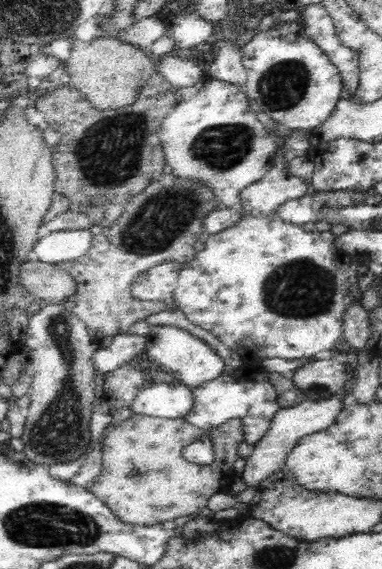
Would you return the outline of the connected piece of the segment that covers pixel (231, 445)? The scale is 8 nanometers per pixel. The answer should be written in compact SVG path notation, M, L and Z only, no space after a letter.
M134 415L118 426L106 426L102 432L102 472L96 476L90 491L103 500L116 516L129 524L152 525L175 520L180 516L200 514L207 507L213 494L226 493L237 479L234 473L234 461L238 458L236 450L243 442L242 423L240 419L230 419L207 433L213 442L214 460L207 465L197 465L184 459L182 448L195 442L206 433L206 430L190 424L185 419L169 419L152 415Z

